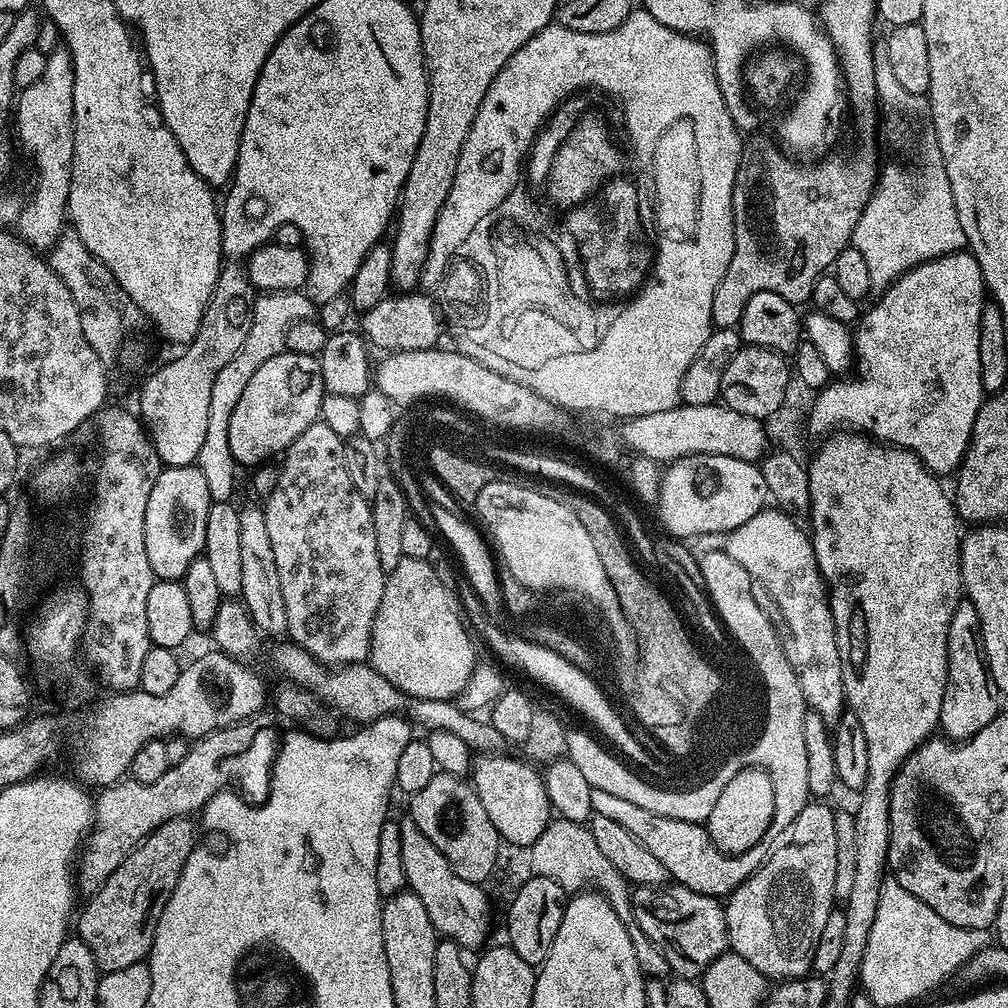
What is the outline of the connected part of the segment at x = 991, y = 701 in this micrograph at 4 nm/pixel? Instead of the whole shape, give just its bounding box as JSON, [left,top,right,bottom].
[938,599,1002,742]

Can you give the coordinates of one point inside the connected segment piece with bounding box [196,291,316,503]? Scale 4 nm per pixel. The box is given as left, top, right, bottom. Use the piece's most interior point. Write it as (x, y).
(273, 313)

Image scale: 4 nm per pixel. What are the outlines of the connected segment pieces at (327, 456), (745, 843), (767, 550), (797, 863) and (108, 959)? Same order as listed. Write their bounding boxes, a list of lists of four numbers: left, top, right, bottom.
[[262,422,386,666],[706,768,774,854],[722,506,846,726],[724,802,838,978],[74,817,197,973]]

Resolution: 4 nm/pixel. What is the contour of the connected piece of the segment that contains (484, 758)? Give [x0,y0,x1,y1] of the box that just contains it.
[470,755,554,850]

